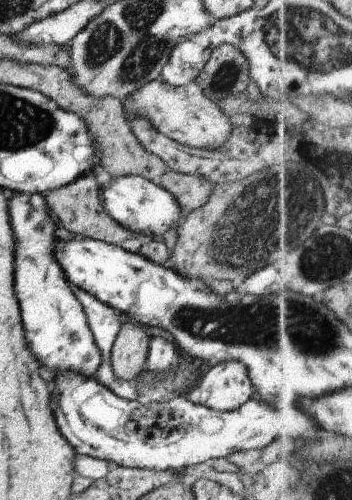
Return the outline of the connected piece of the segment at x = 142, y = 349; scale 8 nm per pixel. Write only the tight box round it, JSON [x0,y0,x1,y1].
[111,320,151,380]

